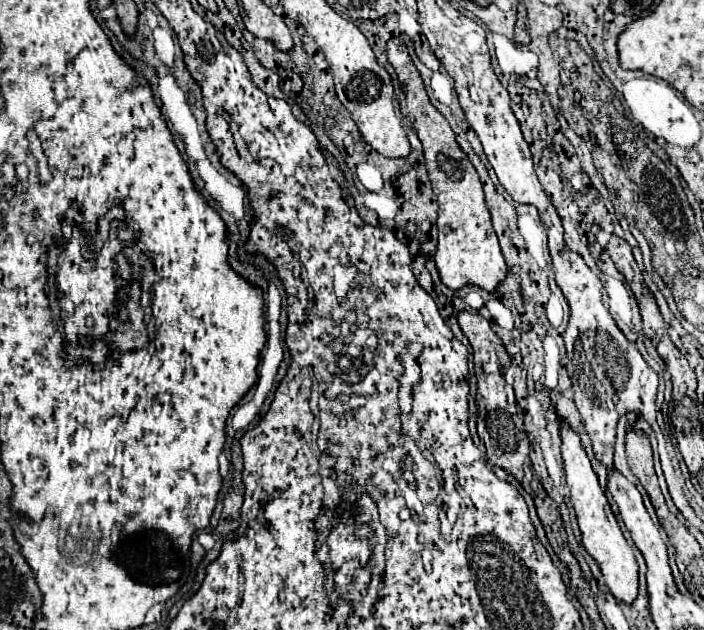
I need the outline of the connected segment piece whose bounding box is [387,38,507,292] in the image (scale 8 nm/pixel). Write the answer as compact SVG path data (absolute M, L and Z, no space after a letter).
M391 38L387 42L387 58L389 64L395 68L399 82L403 84L403 92L407 96L405 98L407 116L423 144L425 166L429 172L429 180L433 184L433 192L439 200L439 218L437 218L439 240L435 264L441 274L441 282L451 290L459 290L465 284L475 284L487 292L493 292L497 284L505 278L507 266L497 236L491 228L491 216L485 206L483 186L479 182L477 170L471 166L467 154L455 142L455 134L445 116L439 114L437 108L429 102L425 84L417 68L413 66L407 46L401 42L401 38Z

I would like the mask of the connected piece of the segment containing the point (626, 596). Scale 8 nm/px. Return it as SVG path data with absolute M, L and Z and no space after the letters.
M561 422L559 424L559 434L561 434L561 454L563 454L563 464L565 464L565 474L567 474L567 488L569 488L569 498L573 504L573 510L577 514L577 522L581 528L581 540L585 550L595 558L595 562L599 564L605 584L609 588L609 592L623 602L633 602L637 596L637 560L633 556L631 546L627 544L627 540L621 534L621 528L611 512L611 506L605 498L603 488L599 486L597 474L591 468L591 462L585 454L585 448L581 446L579 434L567 424Z

